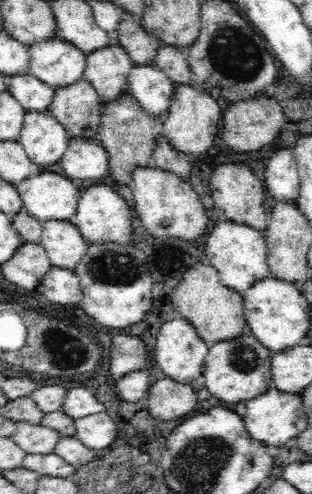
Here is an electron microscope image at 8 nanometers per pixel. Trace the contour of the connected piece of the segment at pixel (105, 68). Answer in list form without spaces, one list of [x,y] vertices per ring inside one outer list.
[[[116,41],[87,54],[83,79],[95,87],[102,105],[130,92],[127,74],[133,66],[127,51]]]

